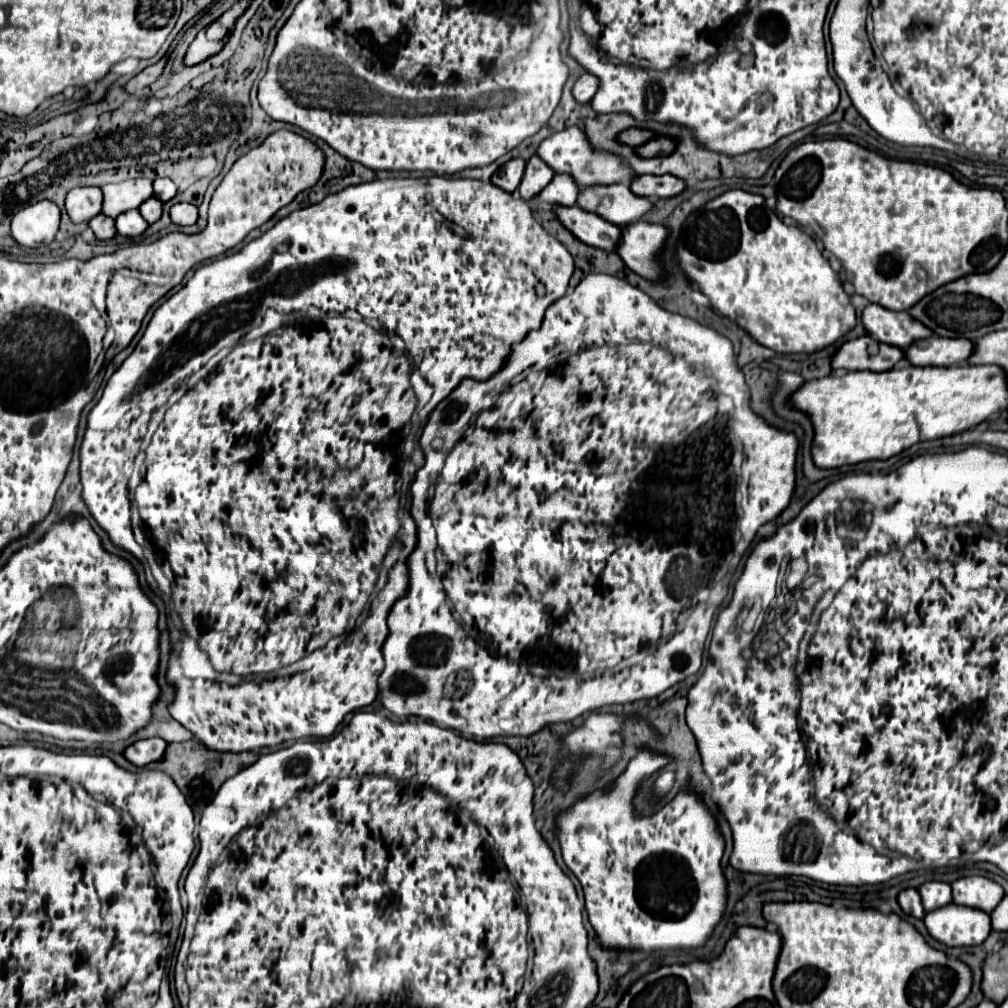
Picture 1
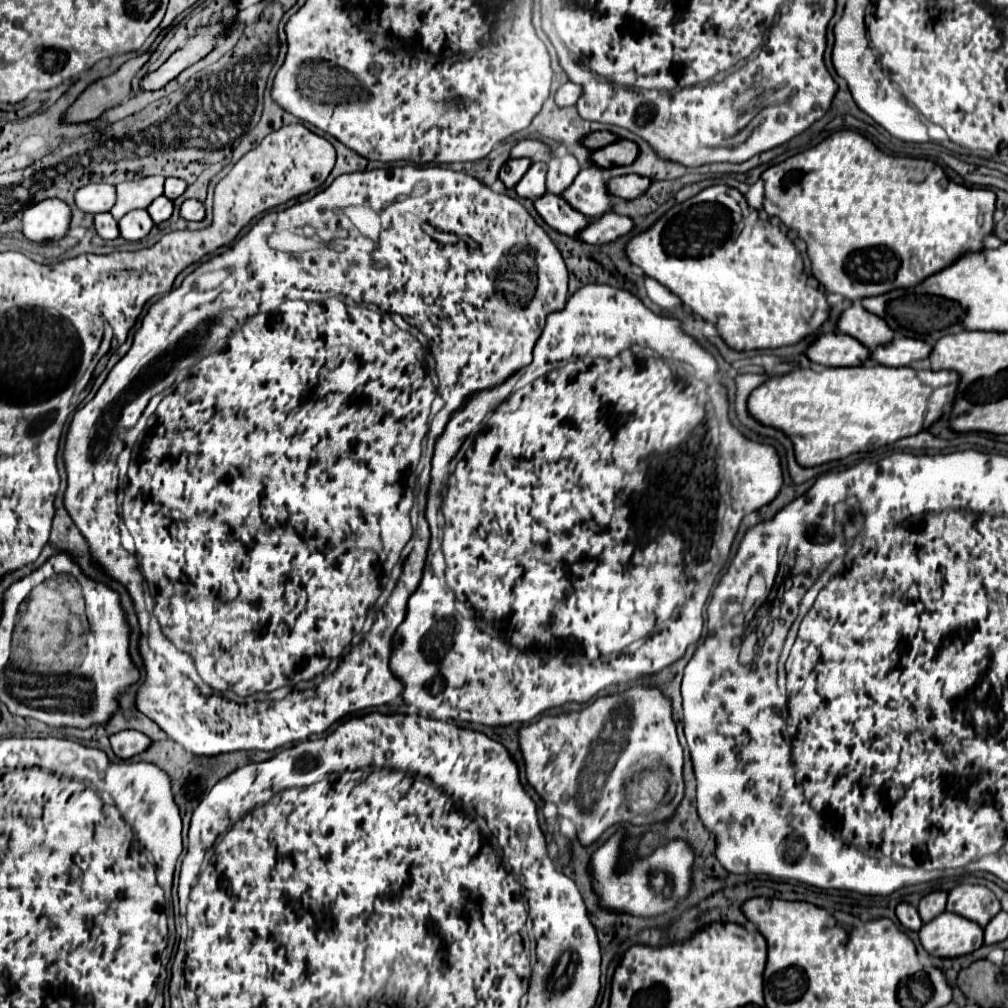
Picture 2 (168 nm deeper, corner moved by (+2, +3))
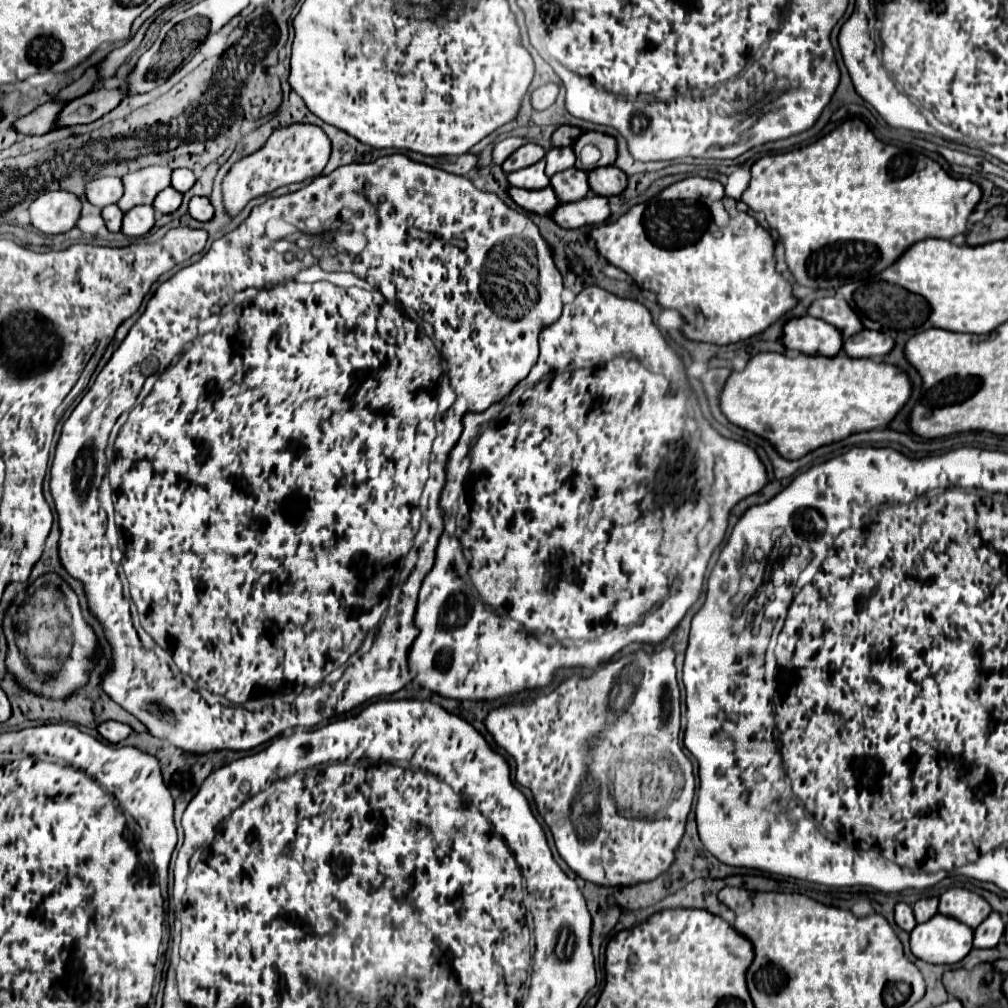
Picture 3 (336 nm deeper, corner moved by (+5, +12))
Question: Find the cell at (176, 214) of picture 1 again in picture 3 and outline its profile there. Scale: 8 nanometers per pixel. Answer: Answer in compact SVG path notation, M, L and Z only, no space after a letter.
M192 197L188 203L188 213L198 221L208 221L214 215L214 207L210 205L208 197Z

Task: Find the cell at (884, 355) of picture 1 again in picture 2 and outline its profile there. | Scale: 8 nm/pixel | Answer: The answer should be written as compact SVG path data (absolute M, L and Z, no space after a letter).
M827 332L813 340L813 344L805 350L811 362L821 366L859 366L869 360L869 350L863 344L851 340L847 334Z

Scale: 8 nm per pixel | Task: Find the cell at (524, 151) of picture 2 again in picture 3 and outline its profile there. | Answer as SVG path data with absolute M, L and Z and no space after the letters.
M506 137L506 139L498 141L496 147L494 147L494 153L492 153L494 163L496 163L496 165L502 165L502 163L506 161L506 157L508 157L510 153L514 153L518 147L522 147L524 143L526 143L526 141L524 141L522 137Z

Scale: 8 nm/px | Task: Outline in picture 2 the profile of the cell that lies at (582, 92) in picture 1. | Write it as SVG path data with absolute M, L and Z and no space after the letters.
M567 82L567 84L563 84L563 86L557 90L557 94L555 94L555 104L557 104L559 108L563 108L563 106L573 106L573 104L579 100L579 92L581 92L579 84Z

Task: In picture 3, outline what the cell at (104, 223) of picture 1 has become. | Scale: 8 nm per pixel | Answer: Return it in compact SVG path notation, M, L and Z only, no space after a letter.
M116 205L104 207L104 209L102 209L102 219L106 221L108 231L112 231L112 233L118 233L118 231L120 231L120 225L122 225L122 211L120 211Z

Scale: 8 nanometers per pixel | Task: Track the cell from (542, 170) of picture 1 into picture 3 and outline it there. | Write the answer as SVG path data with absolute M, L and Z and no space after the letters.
M544 159L540 163L534 163L532 167L524 167L520 171L510 173L508 181L512 187L522 187L522 189L544 189L550 185L550 179L544 173Z

